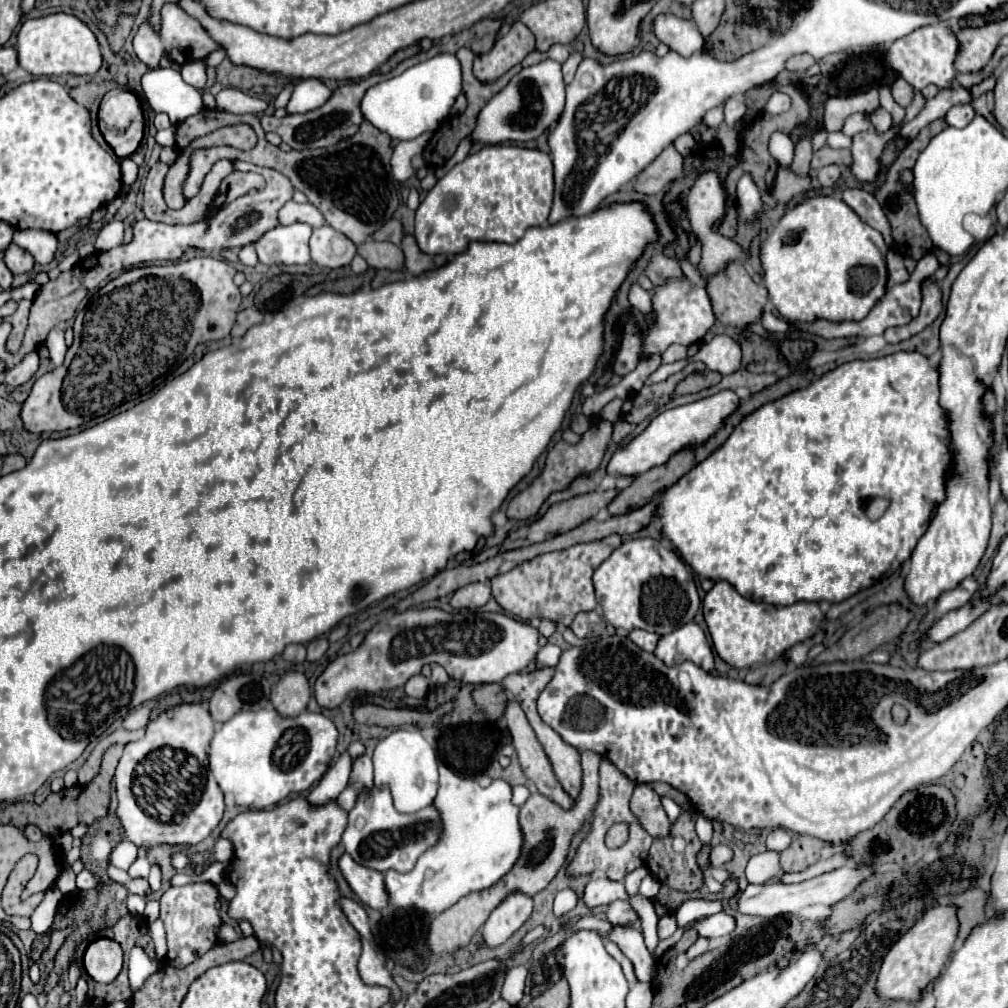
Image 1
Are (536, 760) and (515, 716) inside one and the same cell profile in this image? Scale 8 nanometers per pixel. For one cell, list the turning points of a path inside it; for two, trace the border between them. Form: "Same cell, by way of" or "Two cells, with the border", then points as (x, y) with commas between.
Same cell, by way of (525, 738)

